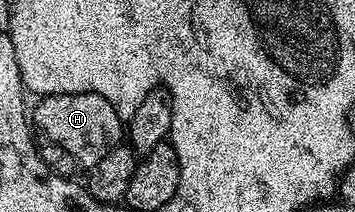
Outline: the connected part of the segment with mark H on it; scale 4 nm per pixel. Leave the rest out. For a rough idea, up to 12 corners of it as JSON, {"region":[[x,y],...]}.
{"region":[[100,94],[43,96],[32,124],[93,166],[118,143]]}

